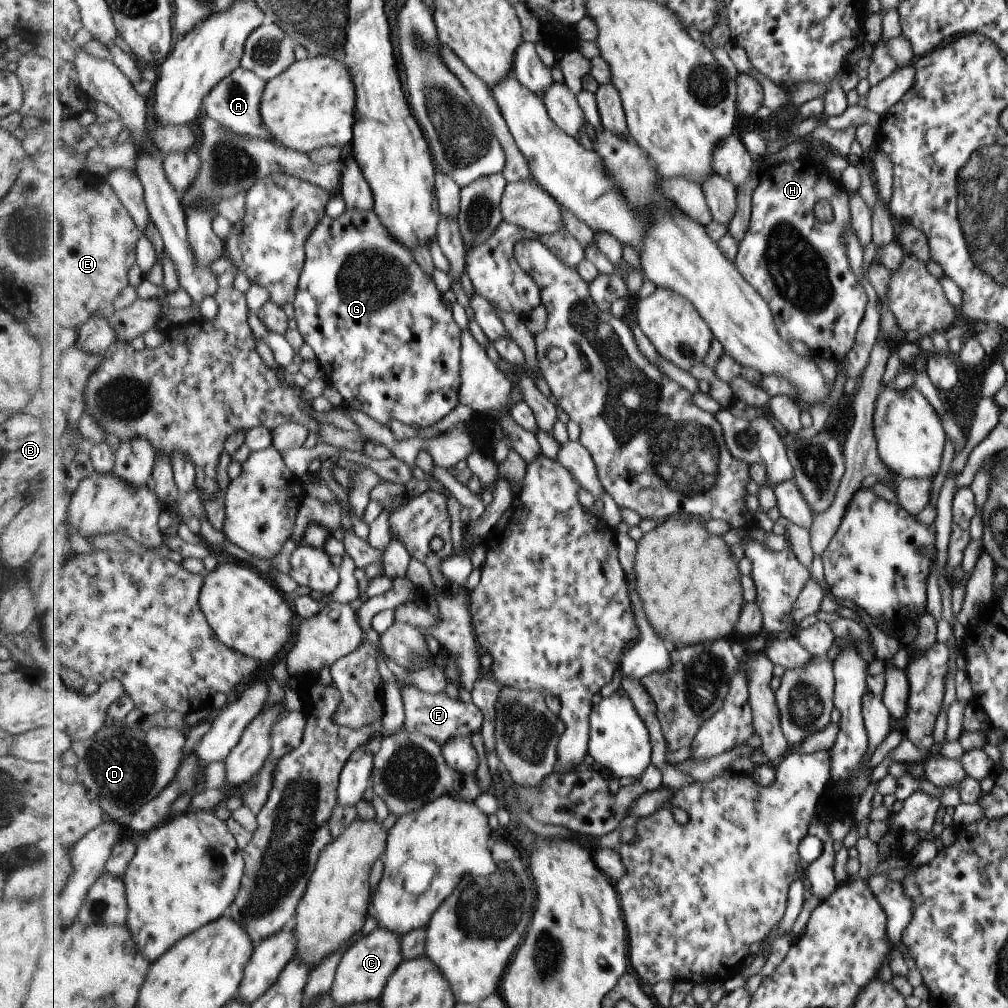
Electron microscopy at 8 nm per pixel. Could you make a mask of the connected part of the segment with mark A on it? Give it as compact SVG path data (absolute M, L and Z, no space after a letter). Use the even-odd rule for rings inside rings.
M239 67L233 74L227 76L206 96L202 109L204 114L215 118L223 126L231 128L237 134L251 136L253 138L265 138L273 141L271 132L263 124L261 118L261 100L267 83L261 80L255 72L247 68Z

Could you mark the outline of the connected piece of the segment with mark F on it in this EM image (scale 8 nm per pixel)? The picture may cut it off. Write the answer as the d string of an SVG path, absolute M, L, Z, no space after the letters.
M413 684L402 685L402 687L406 712L404 729L410 732L422 731L429 738L433 738L440 747L445 742L449 742L451 738L475 734L477 730L482 728L486 720L483 710L473 702L465 702L461 699L455 700L445 691L431 694L431 692L425 692L425 690L421 690Z

